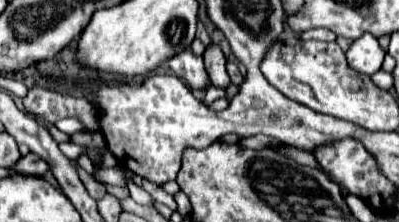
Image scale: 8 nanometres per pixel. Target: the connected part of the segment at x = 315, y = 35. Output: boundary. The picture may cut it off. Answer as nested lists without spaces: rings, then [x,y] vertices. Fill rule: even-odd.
[[[314,28],[314,30],[308,30],[308,32],[304,32],[302,34],[302,40],[324,40],[324,42],[332,42],[332,40],[336,40],[336,34],[332,34],[330,30],[326,30],[326,28]]]

